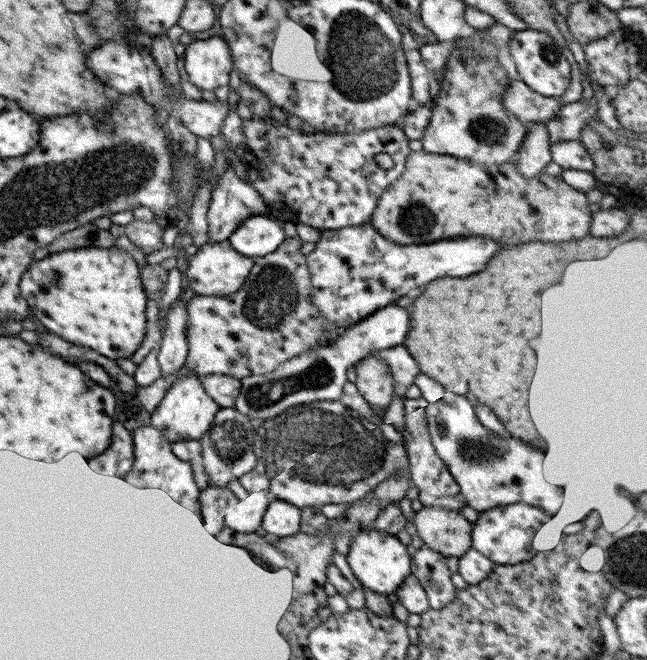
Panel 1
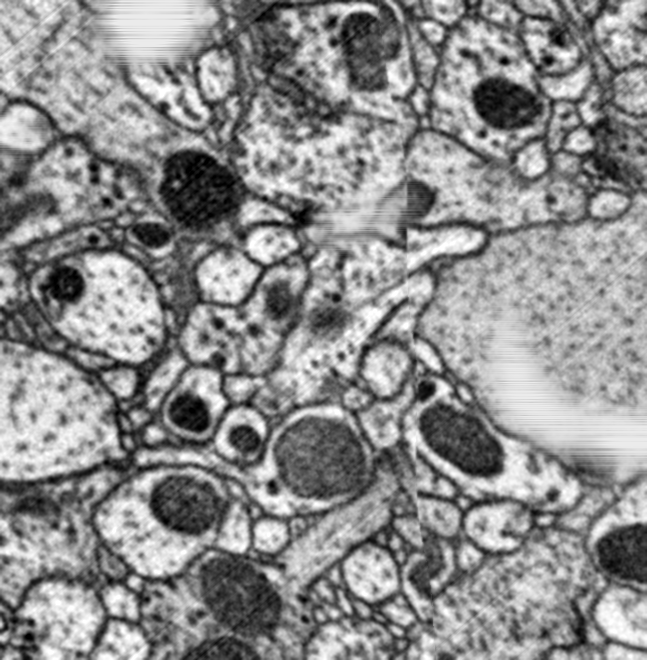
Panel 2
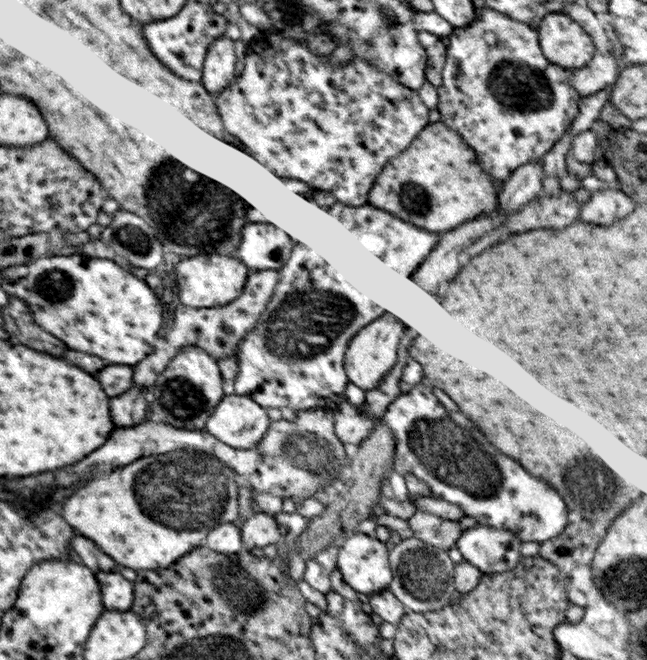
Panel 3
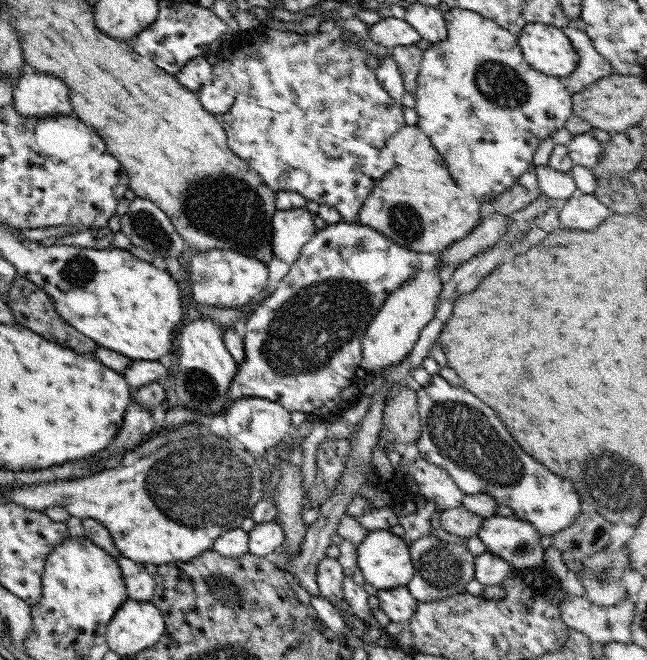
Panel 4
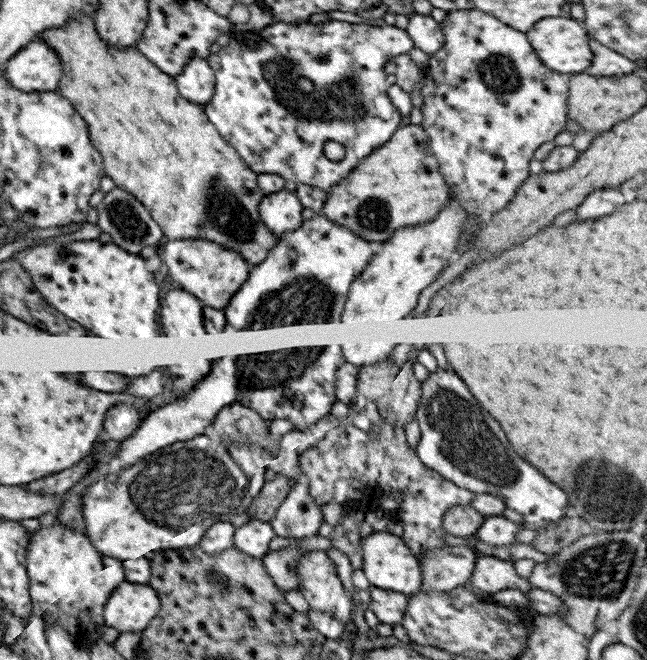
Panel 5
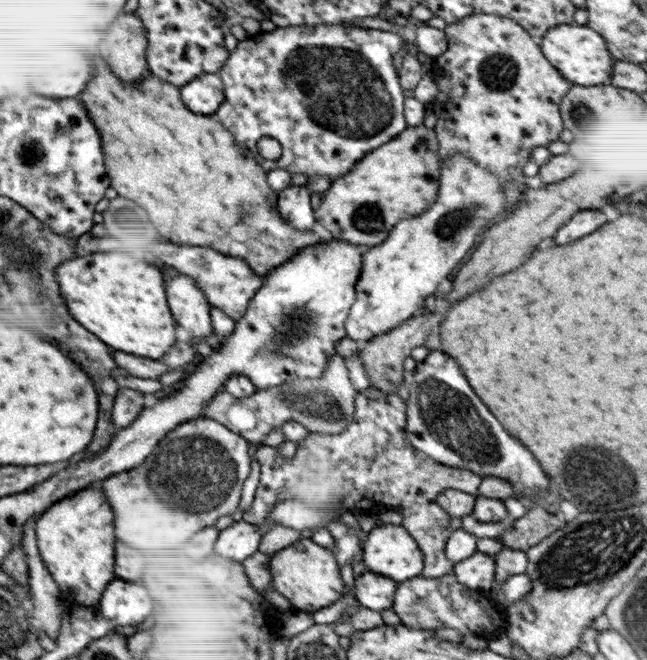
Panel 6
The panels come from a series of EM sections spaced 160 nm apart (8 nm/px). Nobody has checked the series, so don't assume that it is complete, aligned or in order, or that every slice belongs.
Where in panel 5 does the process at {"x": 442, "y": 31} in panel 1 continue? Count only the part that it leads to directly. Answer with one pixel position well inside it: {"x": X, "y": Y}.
{"x": 426, "y": 33}

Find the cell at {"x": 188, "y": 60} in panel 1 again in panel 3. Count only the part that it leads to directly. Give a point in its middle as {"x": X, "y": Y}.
{"x": 219, "y": 69}

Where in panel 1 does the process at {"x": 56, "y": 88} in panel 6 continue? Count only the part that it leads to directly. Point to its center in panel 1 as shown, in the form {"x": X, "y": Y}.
{"x": 14, "y": 133}

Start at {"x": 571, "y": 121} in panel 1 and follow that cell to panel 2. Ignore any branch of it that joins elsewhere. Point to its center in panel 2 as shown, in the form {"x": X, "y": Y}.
{"x": 565, "y": 116}

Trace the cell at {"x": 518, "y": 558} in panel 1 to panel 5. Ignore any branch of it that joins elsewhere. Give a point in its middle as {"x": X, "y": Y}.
{"x": 497, "y": 530}

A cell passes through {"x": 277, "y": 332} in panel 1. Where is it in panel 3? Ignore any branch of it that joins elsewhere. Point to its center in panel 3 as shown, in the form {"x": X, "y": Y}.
{"x": 217, "y": 330}

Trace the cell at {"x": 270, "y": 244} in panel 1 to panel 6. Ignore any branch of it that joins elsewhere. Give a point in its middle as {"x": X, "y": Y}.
{"x": 295, "y": 203}

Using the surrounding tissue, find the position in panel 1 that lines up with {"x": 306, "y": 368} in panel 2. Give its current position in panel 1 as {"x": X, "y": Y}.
{"x": 294, "y": 362}

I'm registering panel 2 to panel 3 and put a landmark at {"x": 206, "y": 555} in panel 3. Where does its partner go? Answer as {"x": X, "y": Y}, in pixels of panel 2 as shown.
{"x": 212, "y": 561}

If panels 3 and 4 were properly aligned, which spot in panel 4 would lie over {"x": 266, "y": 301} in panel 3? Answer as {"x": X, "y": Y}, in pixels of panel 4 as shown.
{"x": 286, "y": 295}

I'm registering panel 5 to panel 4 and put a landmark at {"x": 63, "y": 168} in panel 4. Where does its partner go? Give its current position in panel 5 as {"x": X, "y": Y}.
{"x": 43, "y": 153}

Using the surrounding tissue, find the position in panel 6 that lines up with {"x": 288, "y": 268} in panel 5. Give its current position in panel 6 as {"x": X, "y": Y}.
{"x": 296, "y": 272}

